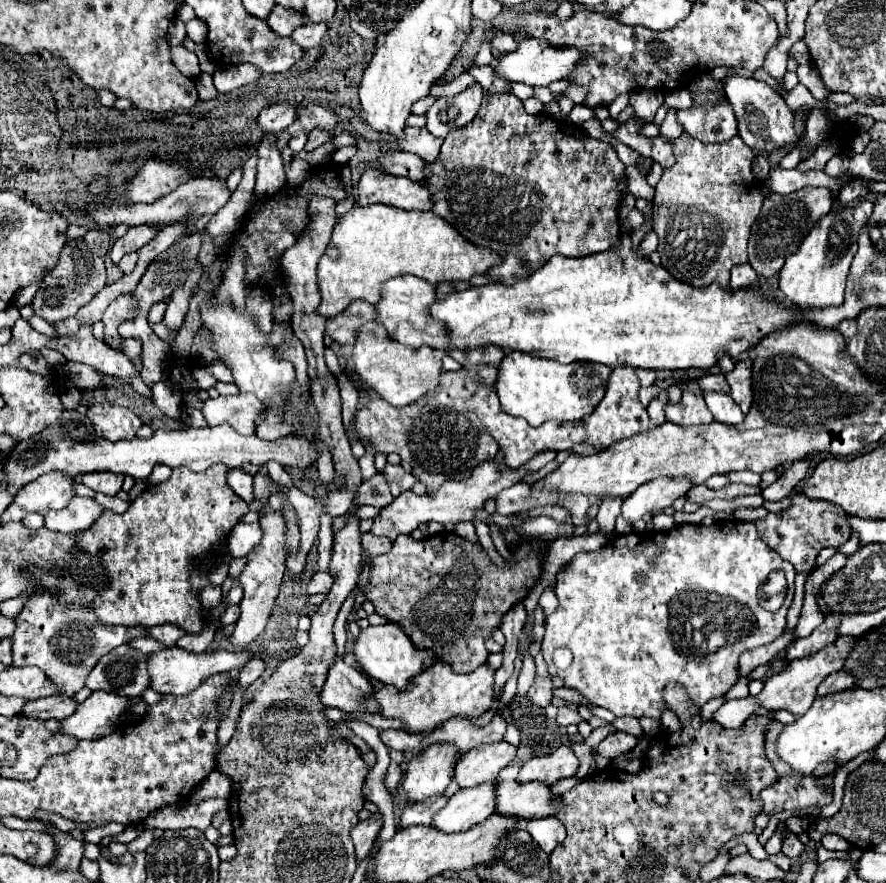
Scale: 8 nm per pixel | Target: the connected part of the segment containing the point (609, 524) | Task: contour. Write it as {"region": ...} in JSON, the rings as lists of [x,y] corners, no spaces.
{"region":[[[606,497],[606,501],[600,503],[600,511],[596,521],[600,523],[600,531],[610,533],[614,531],[614,519],[620,515],[620,507],[622,507],[622,497]]]}

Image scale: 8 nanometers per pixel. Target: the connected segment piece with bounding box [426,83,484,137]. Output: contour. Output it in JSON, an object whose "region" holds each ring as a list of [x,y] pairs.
{"region":[[[478,83],[470,85],[456,97],[440,97],[426,113],[426,127],[436,137],[446,137],[450,131],[468,125],[480,107],[482,87]]]}

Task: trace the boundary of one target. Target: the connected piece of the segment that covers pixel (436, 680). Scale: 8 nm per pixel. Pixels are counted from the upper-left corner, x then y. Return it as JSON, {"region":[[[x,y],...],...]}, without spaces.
{"region":[[[436,661],[436,665],[428,667],[416,675],[416,679],[412,679],[412,687],[408,691],[382,687],[376,691],[376,699],[382,705],[384,717],[406,721],[408,733],[430,733],[436,725],[448,721],[450,717],[482,717],[486,711],[490,711],[494,699],[494,669],[484,663],[472,673],[460,675],[454,673],[450,663]]]}

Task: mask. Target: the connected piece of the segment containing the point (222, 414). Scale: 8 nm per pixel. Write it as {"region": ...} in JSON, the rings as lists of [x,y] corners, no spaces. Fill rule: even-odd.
{"region":[[[252,393],[228,395],[208,399],[202,409],[208,425],[232,425],[242,435],[254,435],[258,419],[266,415],[266,405],[258,401]]]}

